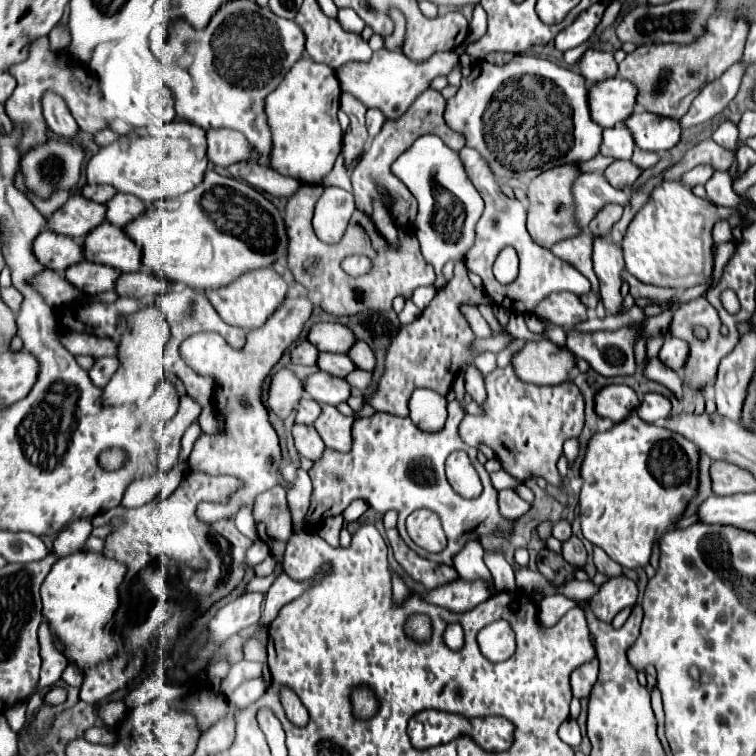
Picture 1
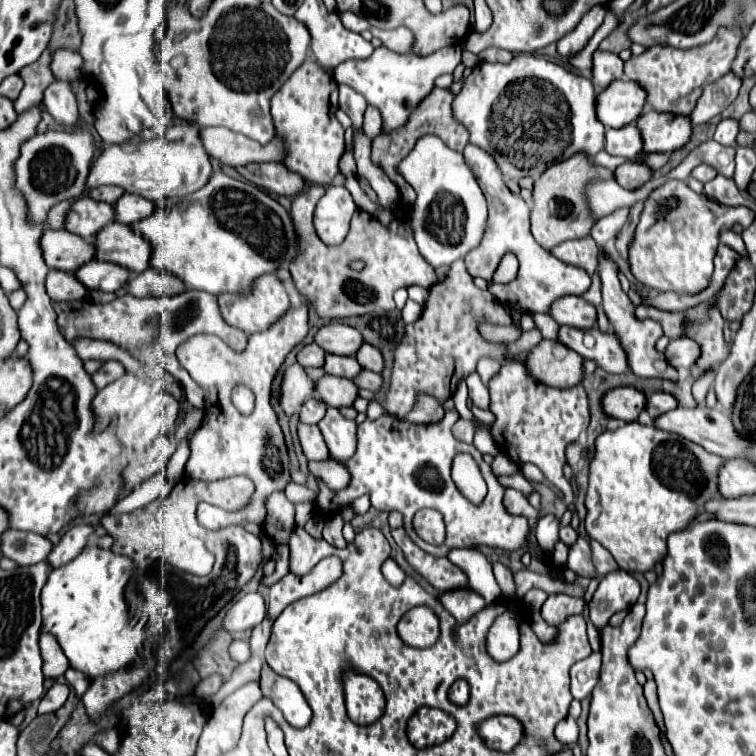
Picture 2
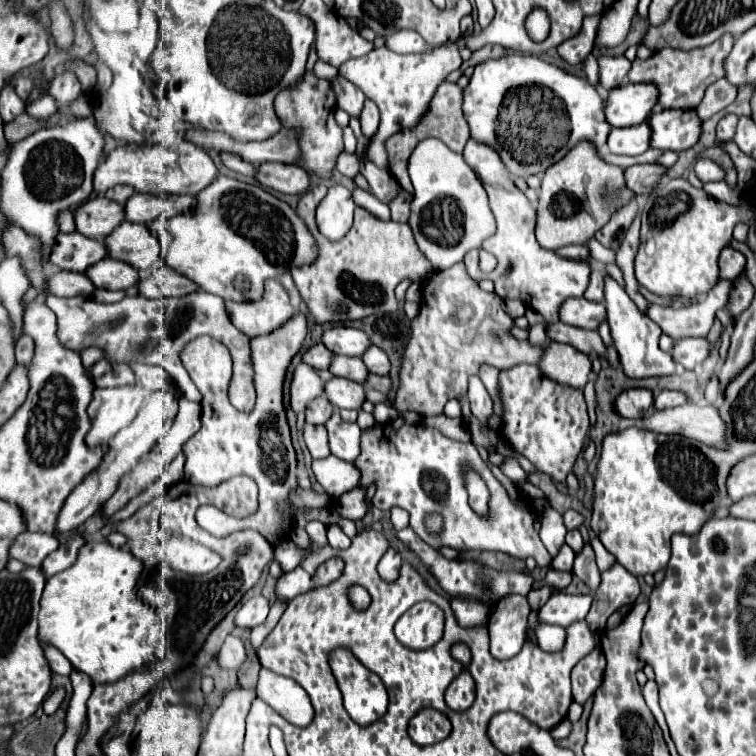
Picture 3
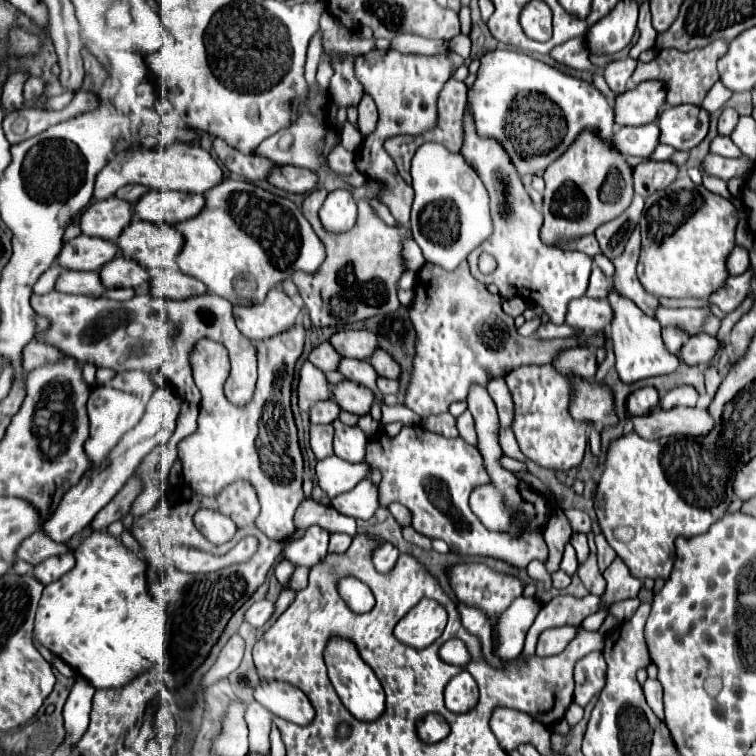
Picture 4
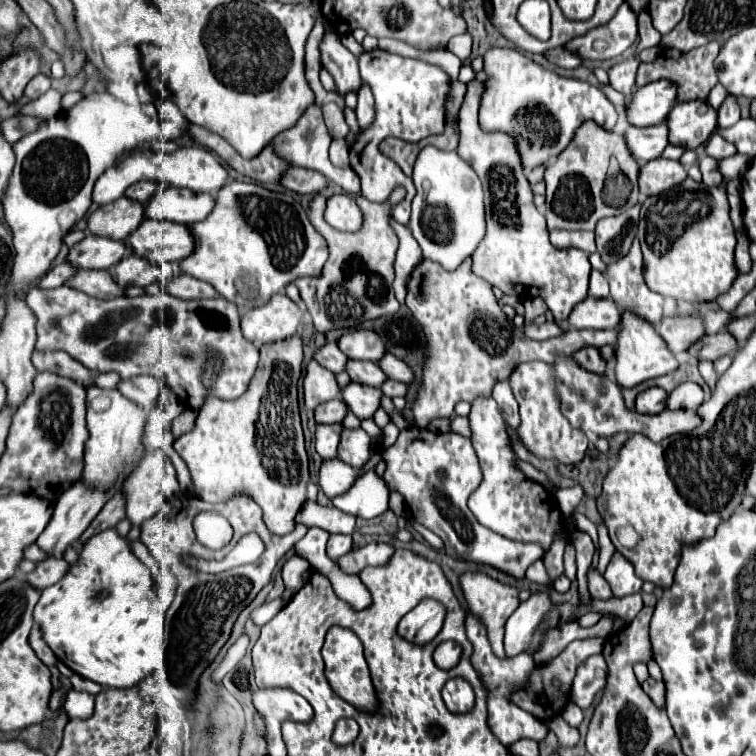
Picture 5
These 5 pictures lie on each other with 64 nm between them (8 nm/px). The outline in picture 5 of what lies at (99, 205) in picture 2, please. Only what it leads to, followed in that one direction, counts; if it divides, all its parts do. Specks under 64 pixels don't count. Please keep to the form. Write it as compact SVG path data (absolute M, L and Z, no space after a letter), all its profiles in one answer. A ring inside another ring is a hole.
M118 198L110 204L98 206L88 216L88 232L112 240L124 240L142 222L142 204L130 198Z

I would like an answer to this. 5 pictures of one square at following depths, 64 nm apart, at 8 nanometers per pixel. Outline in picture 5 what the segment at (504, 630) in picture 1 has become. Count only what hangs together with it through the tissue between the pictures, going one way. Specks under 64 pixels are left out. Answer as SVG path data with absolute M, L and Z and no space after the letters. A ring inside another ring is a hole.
M534 592L526 602L522 602L506 620L504 626L504 650L506 658L520 654L520 650L534 652L540 644L542 632L536 632L542 616L550 610L552 602L546 592Z

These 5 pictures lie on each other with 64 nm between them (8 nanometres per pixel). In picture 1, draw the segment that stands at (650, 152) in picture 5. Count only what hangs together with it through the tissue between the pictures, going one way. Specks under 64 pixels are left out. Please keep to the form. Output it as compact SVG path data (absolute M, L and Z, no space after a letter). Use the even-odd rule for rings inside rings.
M612 126L604 130L600 144L602 156L610 156L616 160L630 160L632 150L634 150L634 140L630 138L626 126Z

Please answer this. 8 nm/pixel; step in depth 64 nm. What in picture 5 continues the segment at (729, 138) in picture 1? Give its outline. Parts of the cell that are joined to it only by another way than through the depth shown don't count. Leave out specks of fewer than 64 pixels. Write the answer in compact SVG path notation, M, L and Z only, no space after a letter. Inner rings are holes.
M728 96L718 110L718 128L730 128L740 120L740 108L734 96Z

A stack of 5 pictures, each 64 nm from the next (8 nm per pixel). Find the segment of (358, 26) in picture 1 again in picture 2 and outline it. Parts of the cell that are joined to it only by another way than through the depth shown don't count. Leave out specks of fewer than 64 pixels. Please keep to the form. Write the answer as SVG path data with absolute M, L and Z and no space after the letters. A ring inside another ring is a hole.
M340 12L338 16L340 16L342 24L344 24L348 30L352 30L352 32L364 32L364 30L370 28L370 24L368 24L364 18L356 16L354 12Z

